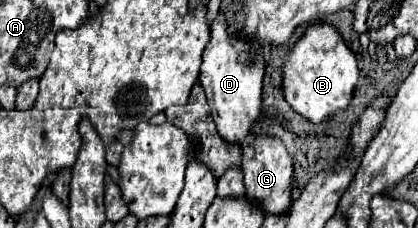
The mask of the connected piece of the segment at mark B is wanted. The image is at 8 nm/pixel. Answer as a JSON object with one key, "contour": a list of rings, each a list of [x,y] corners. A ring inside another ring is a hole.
{"contour":[[[321,24],[305,30],[303,38],[287,56],[283,74],[285,100],[293,106],[293,110],[313,124],[325,124],[331,114],[349,106],[357,86],[359,68],[355,54],[347,48],[339,32],[329,24]]]}

